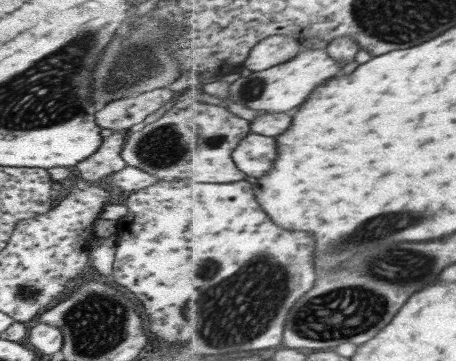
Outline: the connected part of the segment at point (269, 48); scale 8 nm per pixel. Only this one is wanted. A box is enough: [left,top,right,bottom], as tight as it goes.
[244,35,304,72]

